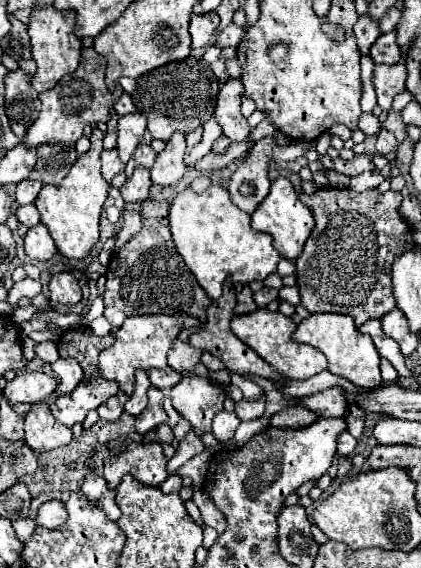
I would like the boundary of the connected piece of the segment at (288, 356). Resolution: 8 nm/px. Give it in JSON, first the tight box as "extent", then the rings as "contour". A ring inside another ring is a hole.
{"extent":[231,309,327,379],"contour":[[[257,309],[255,313],[247,313],[247,315],[235,315],[231,319],[231,331],[247,345],[251,347],[263,361],[267,361],[283,379],[309,379],[317,373],[321,373],[323,369],[327,369],[327,361],[325,355],[309,345],[301,345],[301,343],[293,343],[291,341],[291,333],[295,331],[295,323],[281,315],[279,311],[269,311],[269,309]]]}

